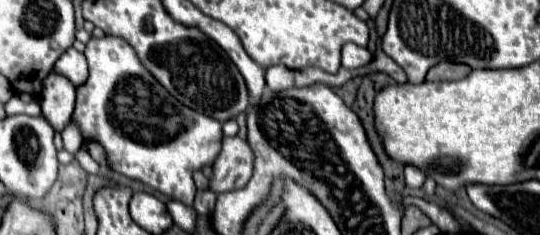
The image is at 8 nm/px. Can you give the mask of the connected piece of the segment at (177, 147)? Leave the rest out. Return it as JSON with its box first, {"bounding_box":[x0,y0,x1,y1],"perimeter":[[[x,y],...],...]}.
{"bounding_box":[72,38,222,206],"perimeter":[[[92,38],[86,44],[84,56],[88,60],[88,80],[76,86],[76,106],[72,114],[72,124],[78,126],[82,138],[98,142],[104,148],[110,170],[130,180],[138,180],[156,192],[184,202],[186,206],[192,206],[196,194],[192,172],[200,170],[206,164],[210,166],[218,156],[222,144],[222,124],[214,118],[182,106],[176,98],[172,98],[140,64],[136,52],[122,38]]]}

